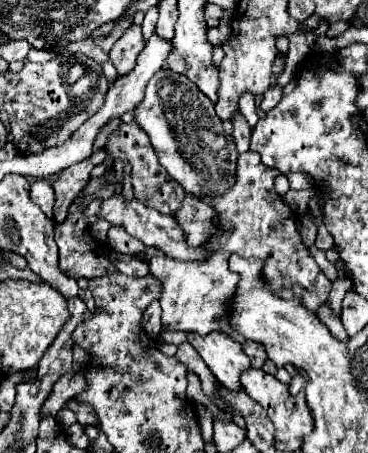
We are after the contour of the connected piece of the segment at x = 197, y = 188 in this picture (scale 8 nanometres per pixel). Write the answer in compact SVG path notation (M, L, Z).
M159 69L145 91L145 101L135 109L139 127L149 135L159 163L193 197L219 197L233 187L237 149L233 137L223 131L213 103L185 75Z

